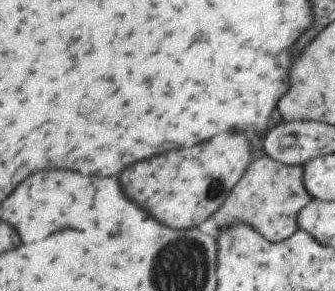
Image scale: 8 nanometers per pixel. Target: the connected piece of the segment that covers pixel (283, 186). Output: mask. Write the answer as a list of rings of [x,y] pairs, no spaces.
[[[266,155],[255,157],[250,172],[246,172],[236,186],[230,191],[230,200],[225,199],[222,208],[210,216],[216,229],[228,227],[230,223],[246,223],[274,242],[293,234],[301,208],[314,199],[305,189],[304,169],[300,165],[285,165]]]

